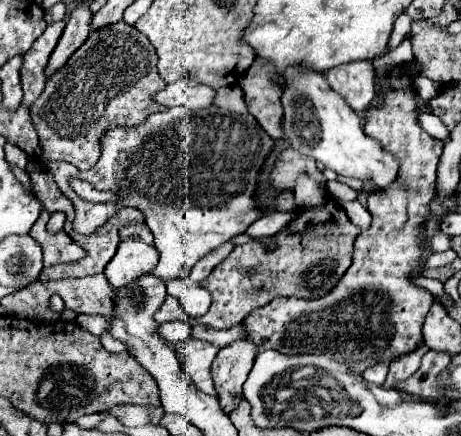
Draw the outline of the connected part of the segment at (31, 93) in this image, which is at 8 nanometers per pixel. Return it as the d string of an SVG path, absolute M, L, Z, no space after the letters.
M64 20L50 24L44 30L44 34L32 44L32 48L24 54L22 68L20 68L20 84L22 84L22 92L24 92L22 104L24 106L30 106L42 94L44 84L46 84L44 68L48 64L48 58L58 42L62 30L64 30Z

